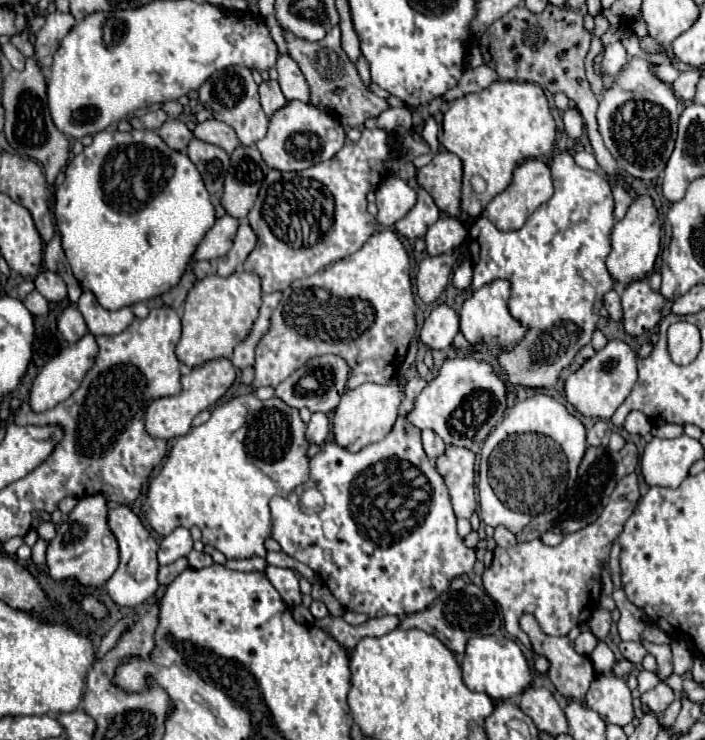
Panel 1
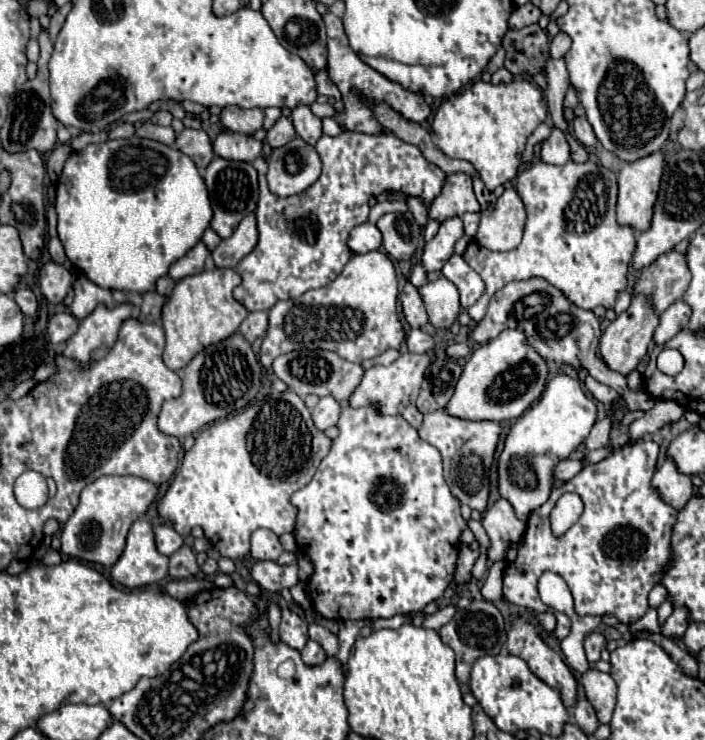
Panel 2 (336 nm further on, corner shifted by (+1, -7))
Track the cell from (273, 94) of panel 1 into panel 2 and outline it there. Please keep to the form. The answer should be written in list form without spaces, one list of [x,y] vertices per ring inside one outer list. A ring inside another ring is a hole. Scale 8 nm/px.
[[[279,117],[277,123],[267,131],[267,143],[273,149],[275,147],[283,147],[293,137],[295,137],[295,127],[293,127],[293,123],[291,123],[289,117]]]

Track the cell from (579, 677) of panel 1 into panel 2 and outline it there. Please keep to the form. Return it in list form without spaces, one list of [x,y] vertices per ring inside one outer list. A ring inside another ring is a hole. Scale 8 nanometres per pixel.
[[[591,633],[591,635],[587,635],[585,645],[589,645],[589,661],[597,661],[599,653],[607,645],[607,641],[605,641],[605,637],[601,633]]]

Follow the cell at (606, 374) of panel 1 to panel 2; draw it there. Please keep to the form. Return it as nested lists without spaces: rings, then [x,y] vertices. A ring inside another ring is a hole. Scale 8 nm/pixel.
[[[633,295],[631,299],[631,305],[627,311],[623,311],[607,329],[605,333],[601,335],[601,343],[599,343],[599,351],[601,351],[601,357],[605,361],[605,365],[611,369],[611,371],[617,371],[621,375],[629,375],[631,371],[637,369],[639,361],[645,357],[647,353],[647,347],[653,339],[653,331],[659,323],[659,317],[657,313],[651,309],[651,303],[645,295]]]

